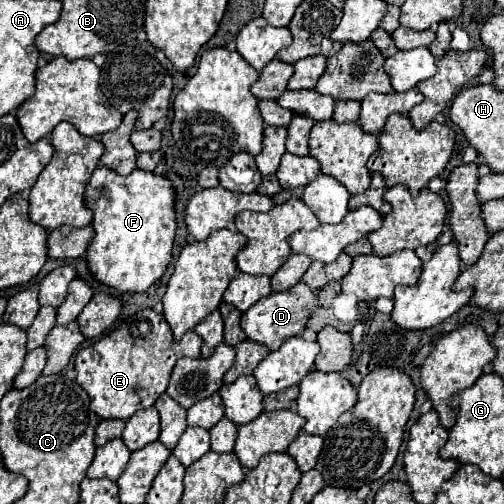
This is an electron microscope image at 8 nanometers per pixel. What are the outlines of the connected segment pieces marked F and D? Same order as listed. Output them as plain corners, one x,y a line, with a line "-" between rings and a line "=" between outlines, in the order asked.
98,165
90,177
86,189
86,205
94,211
94,239
88,245
86,259
94,277
118,291
146,291
162,273
166,271
172,259
172,243
176,237
176,189
170,179
156,175
152,171
134,169
128,177
118,175
116,171
=
298,283
296,287
282,291
282,293
272,293
264,299
260,299
258,303
254,303
248,311
242,313
242,329
246,331
248,339
266,345
270,351
280,349
280,345
284,343
284,339
288,337
298,337
304,333
306,329
306,319
310,317
312,309
316,309
320,305
318,295
306,285
306,283

